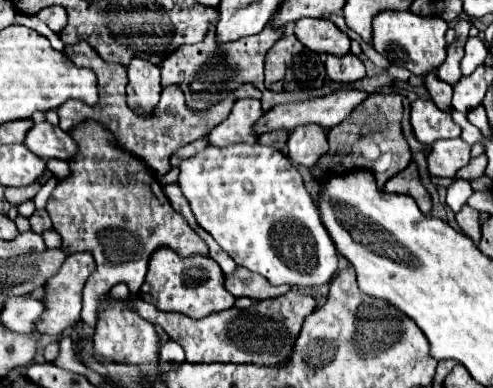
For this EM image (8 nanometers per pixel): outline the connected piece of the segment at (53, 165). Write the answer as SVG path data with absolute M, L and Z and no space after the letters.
M47 160L47 170L57 178L57 182L61 182L69 174L69 164L61 160Z

